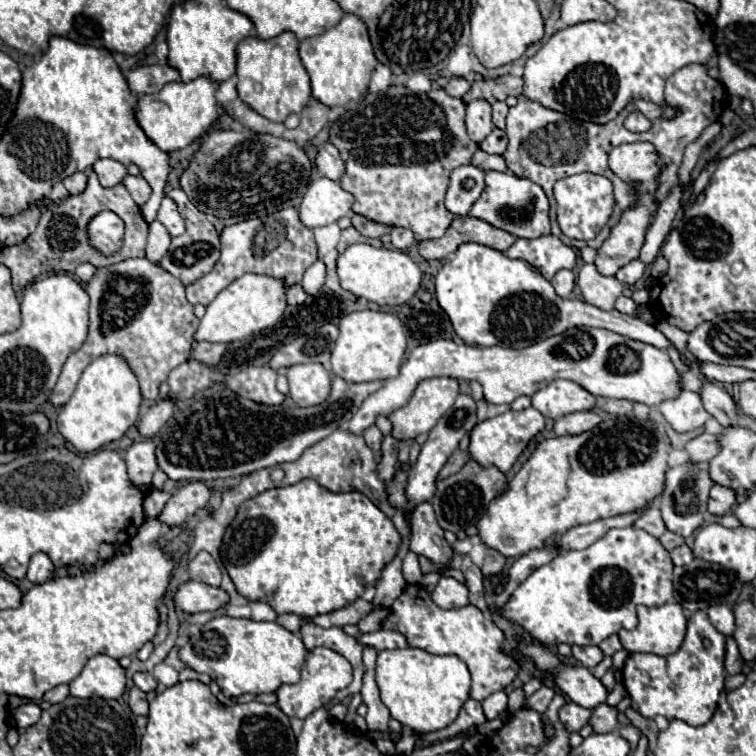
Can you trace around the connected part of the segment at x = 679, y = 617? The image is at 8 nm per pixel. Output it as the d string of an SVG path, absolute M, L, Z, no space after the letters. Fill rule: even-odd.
M668 602L656 608L638 606L638 626L634 630L620 630L620 642L628 652L652 652L656 656L668 656L674 654L686 634L686 616L676 602Z

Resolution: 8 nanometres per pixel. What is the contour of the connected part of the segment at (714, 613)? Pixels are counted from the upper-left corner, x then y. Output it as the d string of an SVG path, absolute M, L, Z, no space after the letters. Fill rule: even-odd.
M716 604L712 608L708 608L708 616L710 622L714 624L714 628L718 632L722 632L724 636L732 636L736 630L736 620L734 620L734 612L730 606L726 604Z

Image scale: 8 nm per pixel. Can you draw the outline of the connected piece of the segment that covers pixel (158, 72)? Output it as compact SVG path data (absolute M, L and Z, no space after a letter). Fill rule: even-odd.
M140 66L126 74L126 82L136 96L160 92L166 84L178 82L180 74L172 66Z

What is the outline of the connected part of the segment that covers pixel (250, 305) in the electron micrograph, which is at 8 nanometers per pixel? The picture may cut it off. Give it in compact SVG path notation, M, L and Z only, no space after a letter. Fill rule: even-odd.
M244 274L226 286L206 308L204 318L194 334L194 340L206 342L236 342L247 336L258 336L266 329L272 329L282 318L286 310L286 288L280 280L268 276Z

